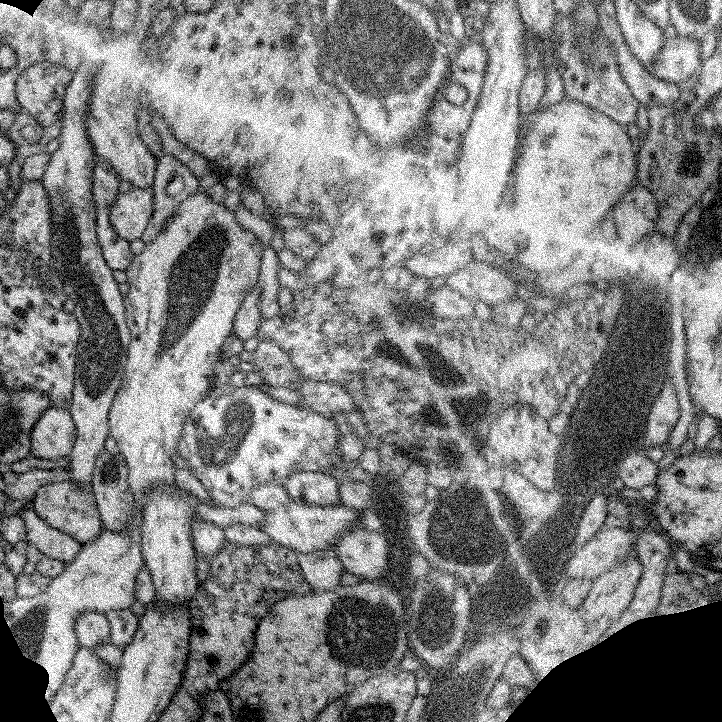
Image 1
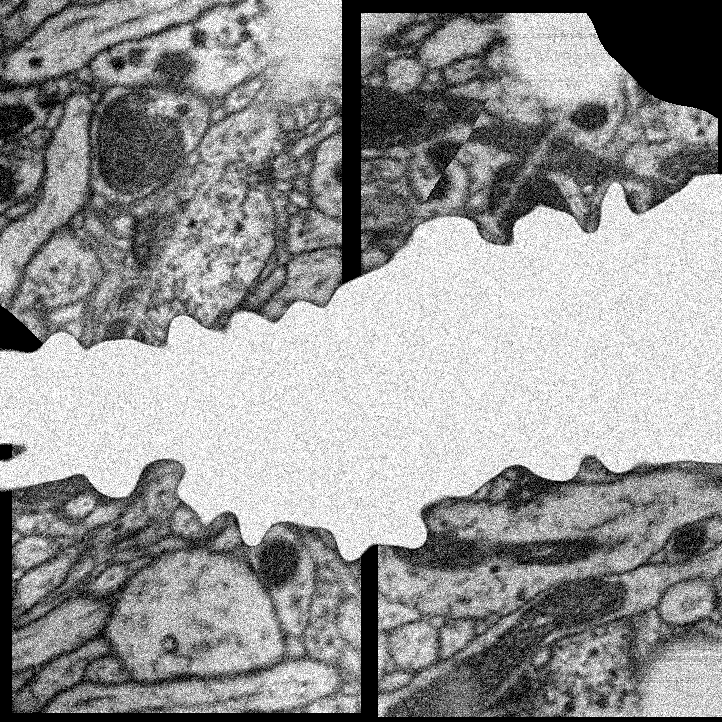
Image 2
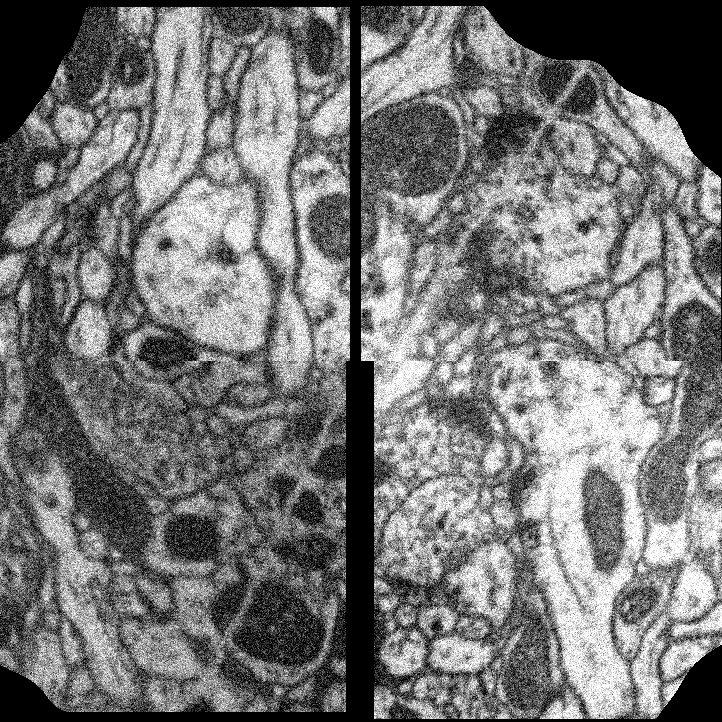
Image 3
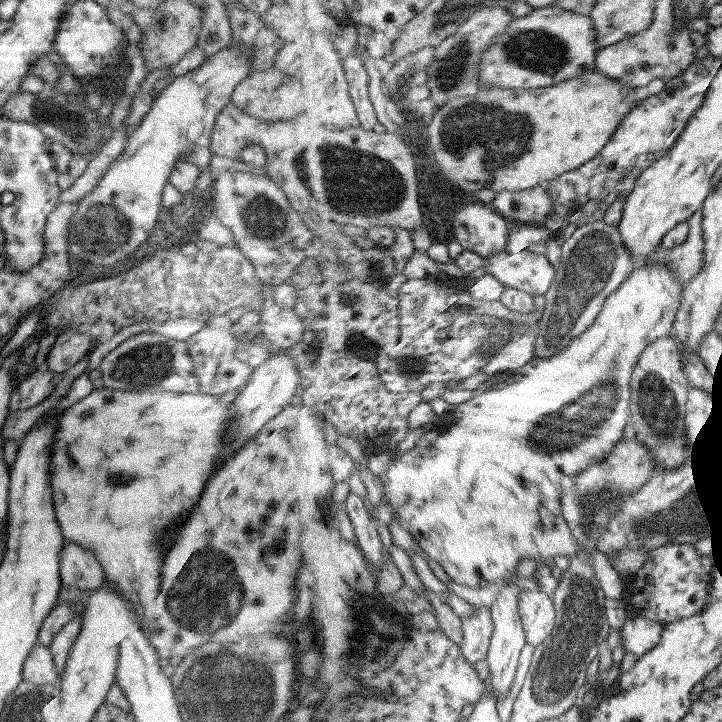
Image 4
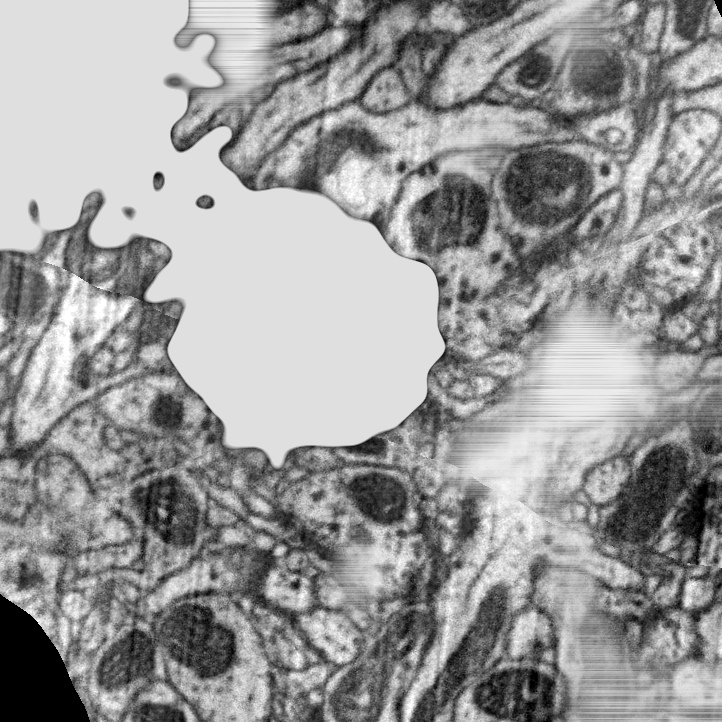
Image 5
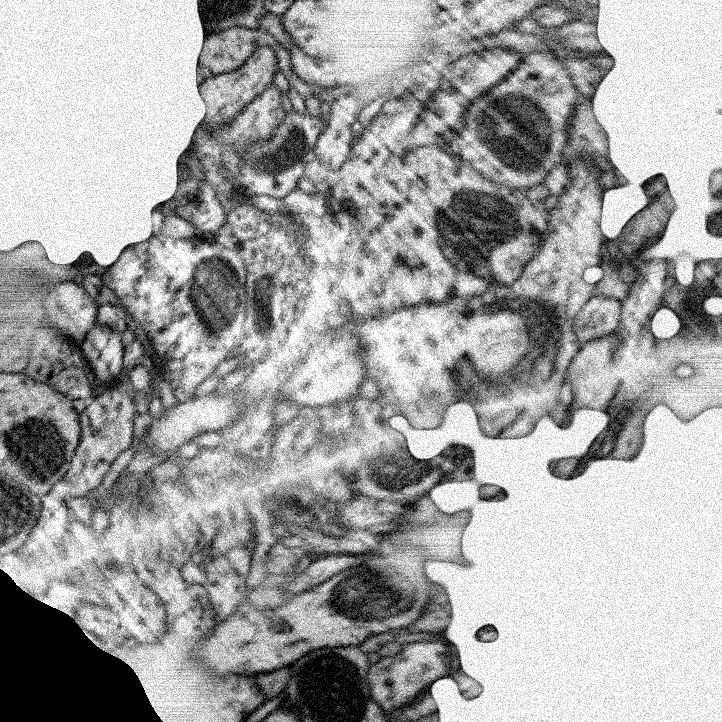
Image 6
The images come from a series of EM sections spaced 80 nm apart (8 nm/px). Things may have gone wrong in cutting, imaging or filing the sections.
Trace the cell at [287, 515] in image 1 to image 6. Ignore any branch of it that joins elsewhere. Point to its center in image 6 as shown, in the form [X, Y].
[70, 310]

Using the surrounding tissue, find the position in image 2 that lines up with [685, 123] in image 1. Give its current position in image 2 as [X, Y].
[100, 525]

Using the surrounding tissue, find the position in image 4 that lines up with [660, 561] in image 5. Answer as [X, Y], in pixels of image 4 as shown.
[598, 611]

